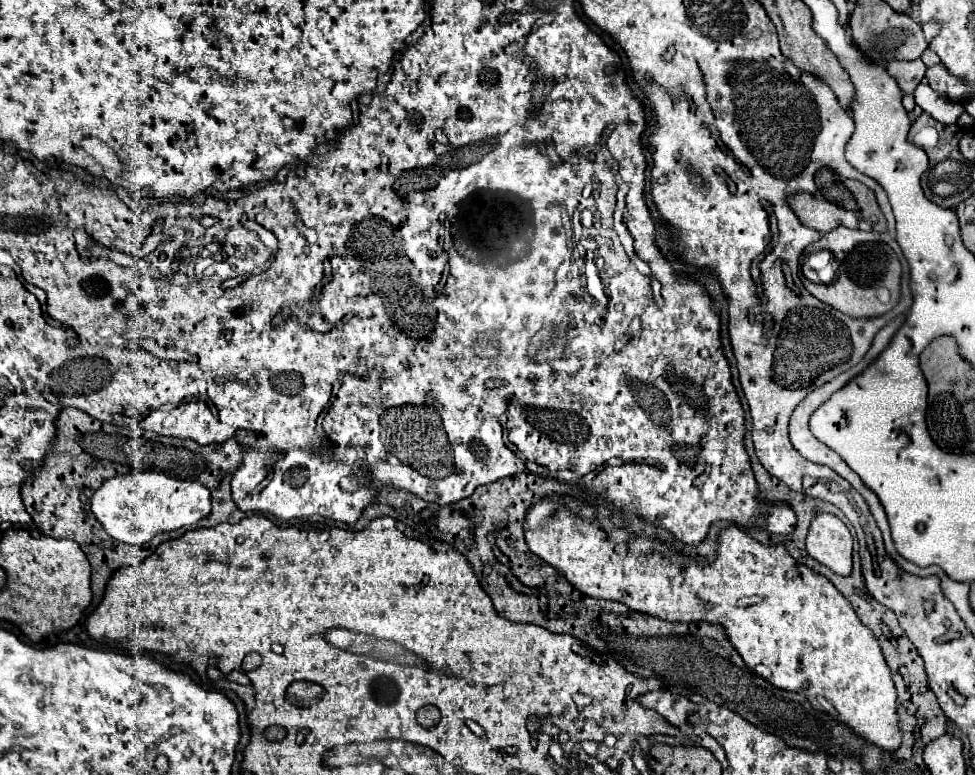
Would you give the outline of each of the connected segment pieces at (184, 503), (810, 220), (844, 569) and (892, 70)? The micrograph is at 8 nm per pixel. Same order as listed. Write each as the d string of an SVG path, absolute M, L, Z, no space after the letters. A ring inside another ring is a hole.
M146 470L107 480L93 494L91 510L109 536L125 544L143 546L153 538L151 534L173 532L205 518L211 512L211 502L209 490L197 480L181 480L163 472ZM125 522L131 522L131 526Z
M795 194L789 198L789 204L805 226L821 234L831 232L837 226L859 228L859 218L855 212L849 212L829 200L815 198L813 194Z
M817 514L807 534L807 554L835 574L851 572L853 538L849 528L833 514Z
M891 60L887 64L887 70L893 78L897 78L901 90L905 94L913 94L913 90L917 88L917 84L923 80L927 66L923 64L923 60L915 60L915 62L905 62L905 60Z

